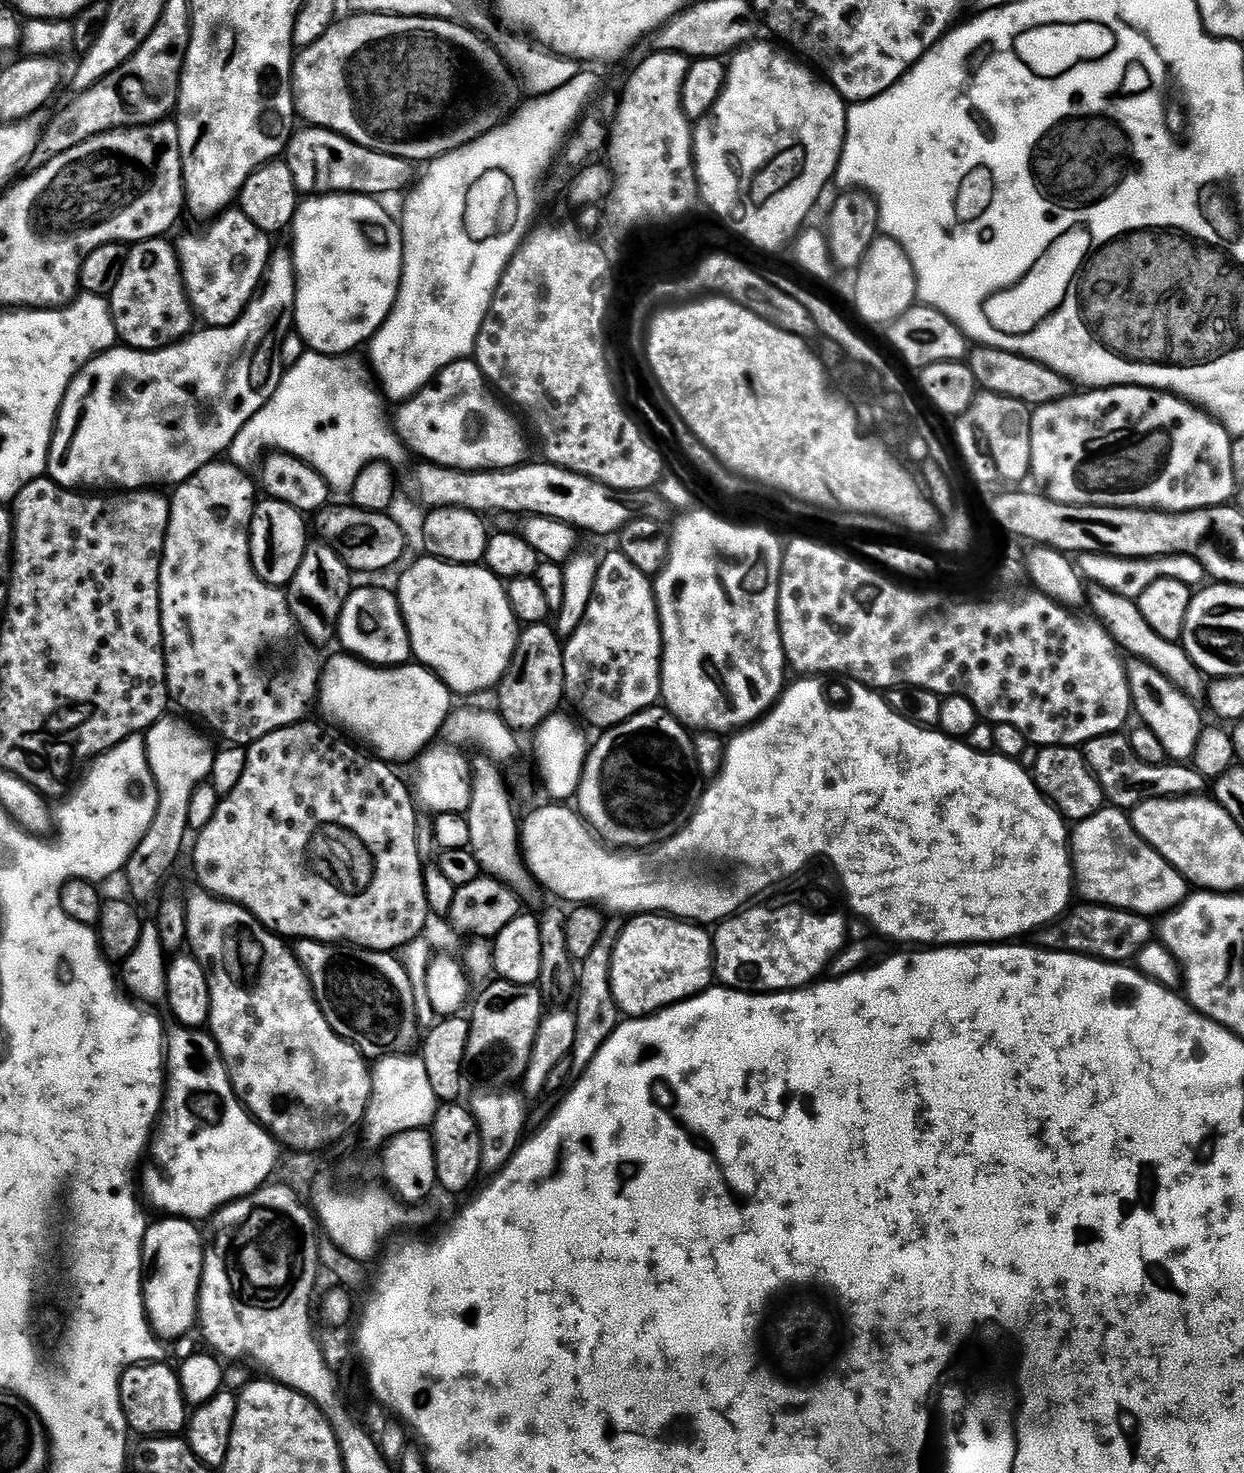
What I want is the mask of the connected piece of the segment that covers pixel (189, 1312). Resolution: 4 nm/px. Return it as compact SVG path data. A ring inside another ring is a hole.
M160 1218L157 1222L149 1223L148 1233L144 1236L144 1309L148 1312L148 1321L151 1324L153 1331L157 1336L163 1338L165 1341L176 1340L179 1336L184 1336L187 1334L191 1328L195 1329L198 1324L198 1313L200 1310L200 1279L204 1273L204 1246L206 1243L205 1237L202 1235L195 1223L191 1220L186 1220L183 1218Z

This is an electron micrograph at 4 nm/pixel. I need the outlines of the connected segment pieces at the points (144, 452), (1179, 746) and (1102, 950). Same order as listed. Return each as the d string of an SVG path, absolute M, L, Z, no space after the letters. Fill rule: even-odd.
M280 246L273 247L272 254L268 258L268 271L264 273L264 278L262 281L262 287L255 296L252 297L252 301L248 303L248 308L242 313L238 320L235 320L232 324L229 324L226 328L214 328L211 326L205 327L203 330L205 332L199 332L199 330L193 331L191 335L183 340L179 340L178 343L170 345L169 348L158 348L155 352L142 352L134 348L127 346L113 346L108 349L107 352L102 353L101 356L96 356L84 369L81 370L79 375L72 380L72 385L68 387L68 393L66 398L62 402L60 407L60 415L56 417L56 430L52 434L52 445L48 451L48 471L47 475L52 479L55 484L61 484L63 488L71 488L73 490L96 490L99 484L117 484L117 489L120 490L152 490L157 486L156 484L169 484L169 486L175 486L182 483L184 480L189 480L193 474L198 470L202 470L202 466L213 463L217 458L231 449L234 438L242 430L242 426L246 426L246 422L250 422L250 418L254 418L254 414L258 414L258 410L262 410L262 406L266 406L266 402L271 398L273 394L278 390L280 385L280 379L285 374L286 365L280 358L280 346L284 342L286 333L293 327L294 317L296 315L296 264L292 260L292 253L287 247L280 248Z
M1143 662L1131 665L1132 706L1137 717L1141 716L1143 727L1154 730L1158 734L1162 746L1166 746L1166 754L1176 762L1188 762L1195 757L1196 747L1200 742L1202 723L1197 701L1192 700L1185 692L1180 692L1154 666Z
M1088 904L1083 907L1075 907L1062 923L1051 930L1041 931L1038 936L1041 940L1039 943L1048 950L1078 952L1081 956L1107 960L1110 964L1135 961L1138 953L1147 944L1153 943L1154 924L1149 917L1121 908L1109 908L1103 904Z

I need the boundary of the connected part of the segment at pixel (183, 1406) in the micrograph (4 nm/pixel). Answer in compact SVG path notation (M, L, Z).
M149 1362L136 1364L127 1368L120 1379L120 1405L124 1416L128 1419L128 1427L140 1438L172 1438L185 1431L190 1415L189 1405L184 1398L184 1391L180 1385L180 1378L175 1367L167 1368L164 1362Z

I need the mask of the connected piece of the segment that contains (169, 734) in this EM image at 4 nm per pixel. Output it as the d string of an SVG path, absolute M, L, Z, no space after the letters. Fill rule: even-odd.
M172 714L165 715L144 736L144 747L148 749L148 765L154 774L158 790L158 810L154 814L150 830L146 830L142 842L138 842L134 854L128 860L126 869L128 884L140 900L155 901L158 893L165 887L164 879L175 866L176 859L184 848L184 839L190 835L190 798L194 798L194 790L198 790L198 786L211 777L214 766L216 752L211 742L202 733L195 732L187 724L187 719L184 720L175 720Z

